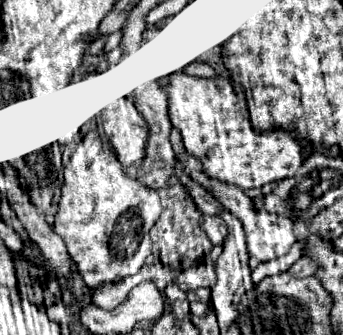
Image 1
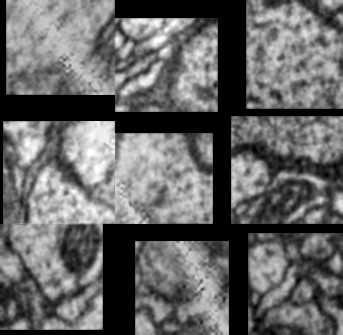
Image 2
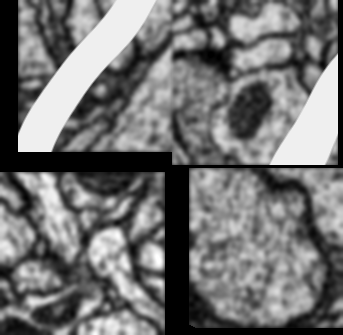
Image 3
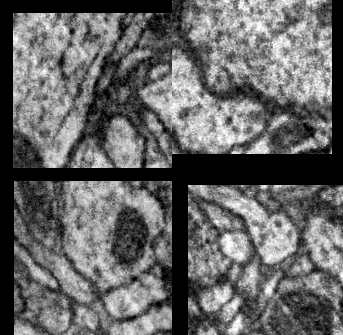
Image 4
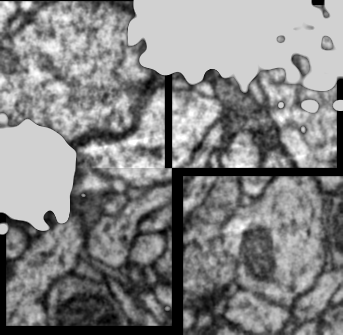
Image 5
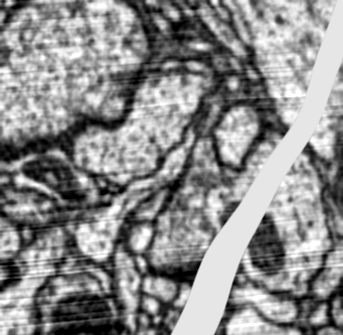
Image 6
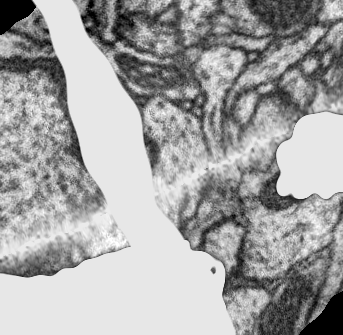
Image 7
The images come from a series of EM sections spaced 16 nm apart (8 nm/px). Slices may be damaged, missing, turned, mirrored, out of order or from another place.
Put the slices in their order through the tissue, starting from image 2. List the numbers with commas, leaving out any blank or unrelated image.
2, 1, 7, 6, 3, 4, 5

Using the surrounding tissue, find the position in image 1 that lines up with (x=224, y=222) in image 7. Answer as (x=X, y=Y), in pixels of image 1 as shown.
(x=143, y=154)

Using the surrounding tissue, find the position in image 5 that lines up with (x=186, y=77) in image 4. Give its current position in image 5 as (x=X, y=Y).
(x=152, y=118)

